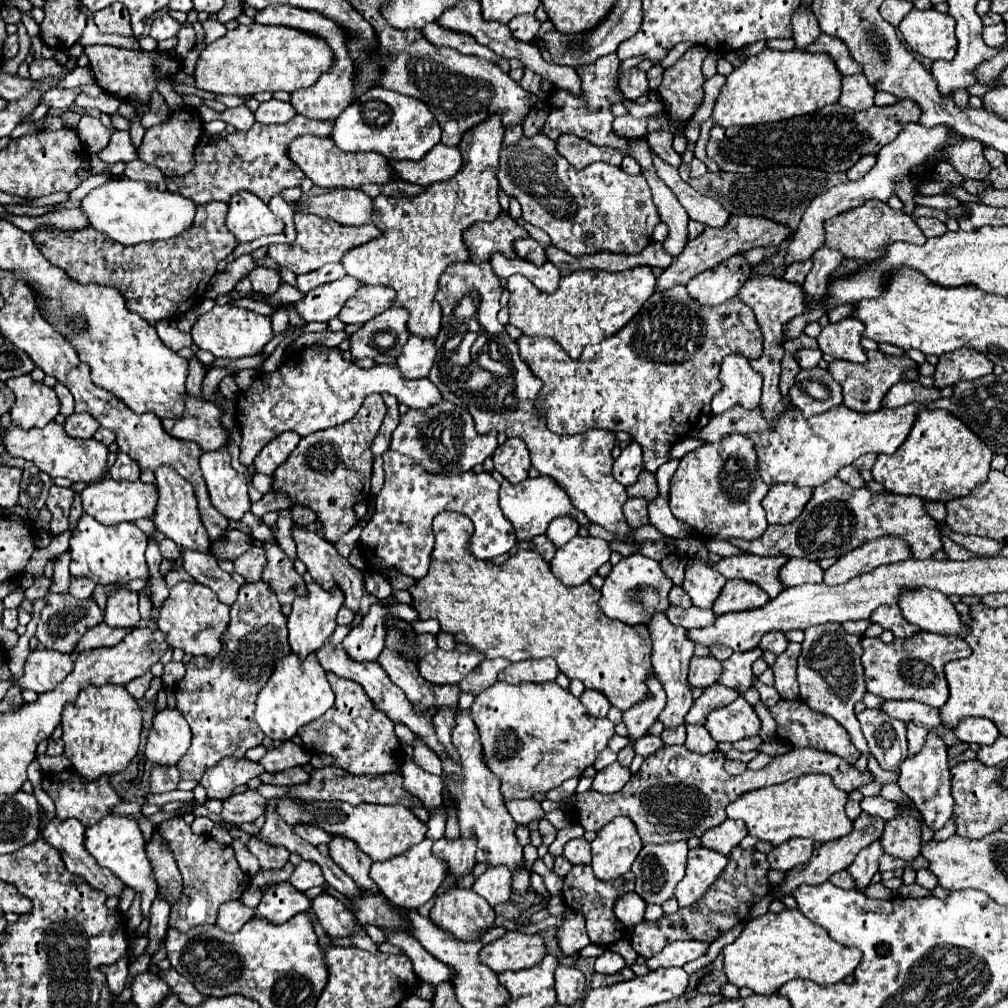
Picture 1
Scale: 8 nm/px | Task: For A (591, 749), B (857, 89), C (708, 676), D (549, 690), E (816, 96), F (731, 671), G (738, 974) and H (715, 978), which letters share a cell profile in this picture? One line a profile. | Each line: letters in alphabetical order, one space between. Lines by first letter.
A D
B
C
E
F
G
H

